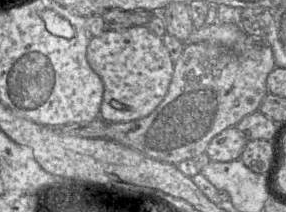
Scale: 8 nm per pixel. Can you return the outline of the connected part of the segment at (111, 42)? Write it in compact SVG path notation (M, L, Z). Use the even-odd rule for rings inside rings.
M146 25L108 30L92 37L86 57L104 85L99 117L107 123L127 122L148 116L168 92L174 62L162 37L152 33Z

